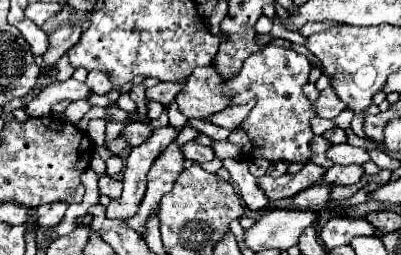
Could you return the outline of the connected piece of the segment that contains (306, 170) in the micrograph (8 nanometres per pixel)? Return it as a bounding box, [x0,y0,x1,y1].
[257,161,325,201]

